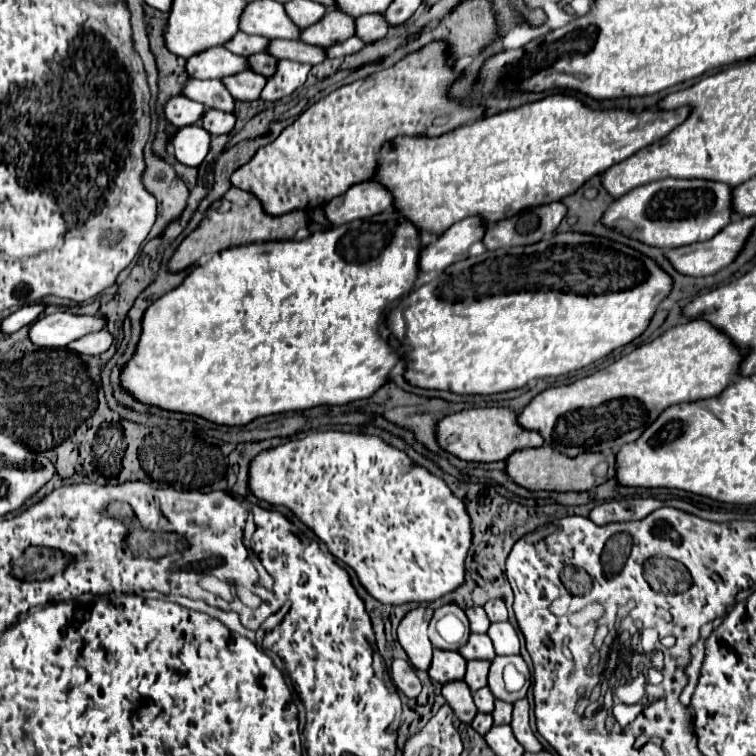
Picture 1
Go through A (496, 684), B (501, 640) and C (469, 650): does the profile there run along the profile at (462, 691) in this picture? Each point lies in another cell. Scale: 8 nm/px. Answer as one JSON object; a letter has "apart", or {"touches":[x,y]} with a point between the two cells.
{"A":"apart","B":"apart","C":"apart"}

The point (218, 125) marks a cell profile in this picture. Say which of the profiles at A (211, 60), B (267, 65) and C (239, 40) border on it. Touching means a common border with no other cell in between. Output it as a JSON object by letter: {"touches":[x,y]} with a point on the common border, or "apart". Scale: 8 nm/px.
{"A":"apart","B":"apart","C":"apart"}

